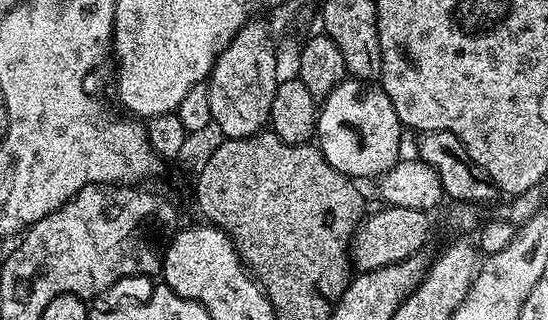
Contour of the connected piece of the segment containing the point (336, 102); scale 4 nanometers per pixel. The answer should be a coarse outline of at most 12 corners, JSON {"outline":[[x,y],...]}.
{"outline":[[381,85],[321,103],[316,145],[351,180],[399,161],[404,127]]}

